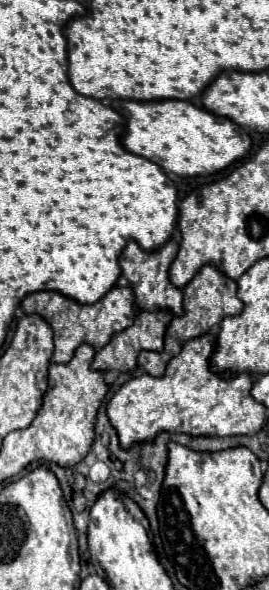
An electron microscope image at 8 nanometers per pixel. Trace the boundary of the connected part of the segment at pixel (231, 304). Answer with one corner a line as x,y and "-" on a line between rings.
212,263
204,265
194,275
194,279
182,289
182,293
184,293
184,315
174,317
170,321
166,337
164,337
164,351
162,353
140,353
138,355
138,363
142,365
142,369
154,377
160,377
166,369
166,363
182,351
186,341
214,331
226,315
238,315
242,311
244,303
240,301
236,291
238,291
238,283
234,279
230,279
226,273
222,273

